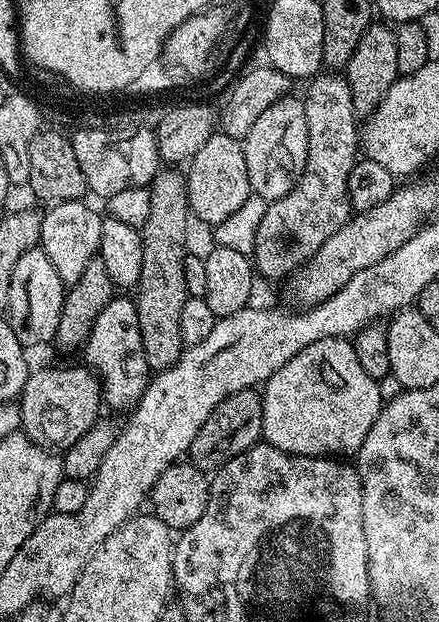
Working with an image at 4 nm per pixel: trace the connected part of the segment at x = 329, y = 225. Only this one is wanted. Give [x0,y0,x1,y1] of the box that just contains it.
[261,73,361,253]

